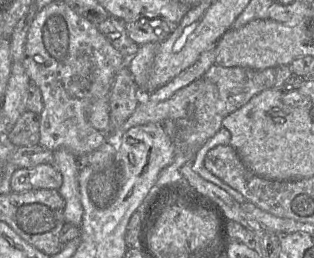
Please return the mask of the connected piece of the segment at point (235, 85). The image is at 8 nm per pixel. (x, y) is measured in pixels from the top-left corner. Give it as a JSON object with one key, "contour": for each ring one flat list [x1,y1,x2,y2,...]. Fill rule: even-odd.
{"contour":[[214,64,203,76,218,89,216,109,223,117,244,106,253,96,273,88,275,68,254,70]]}

